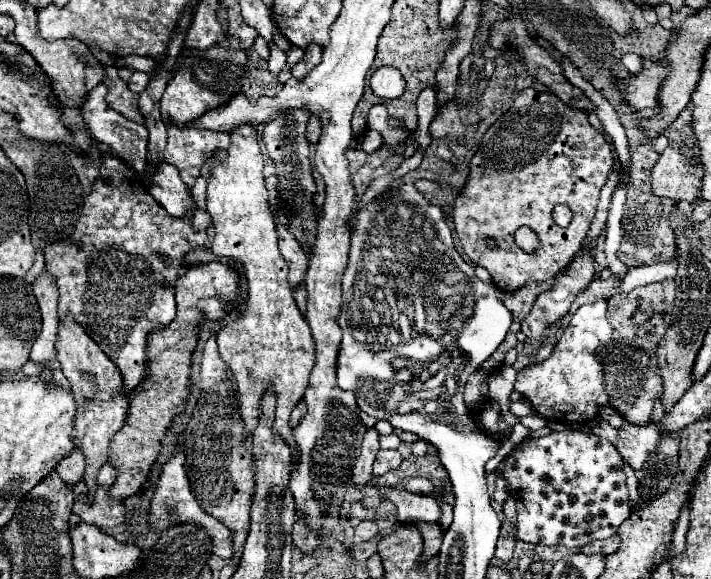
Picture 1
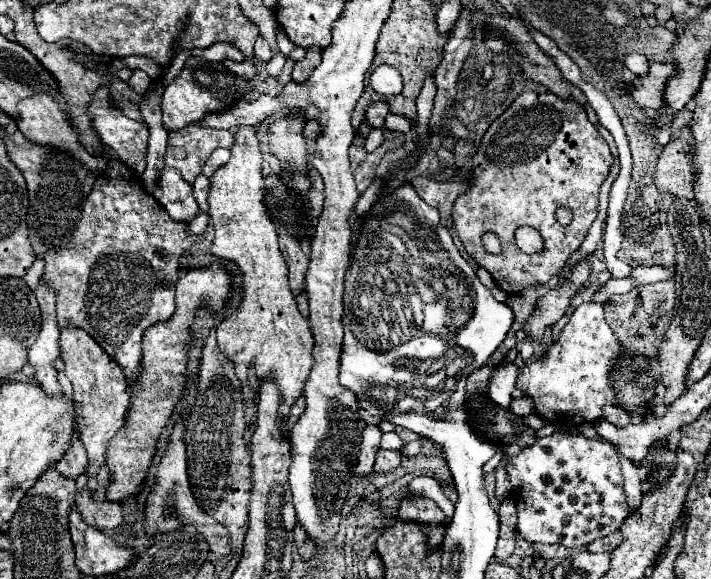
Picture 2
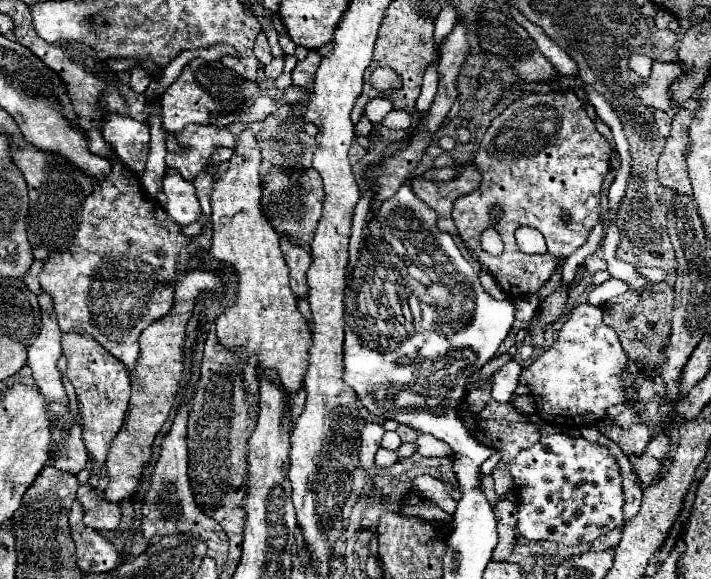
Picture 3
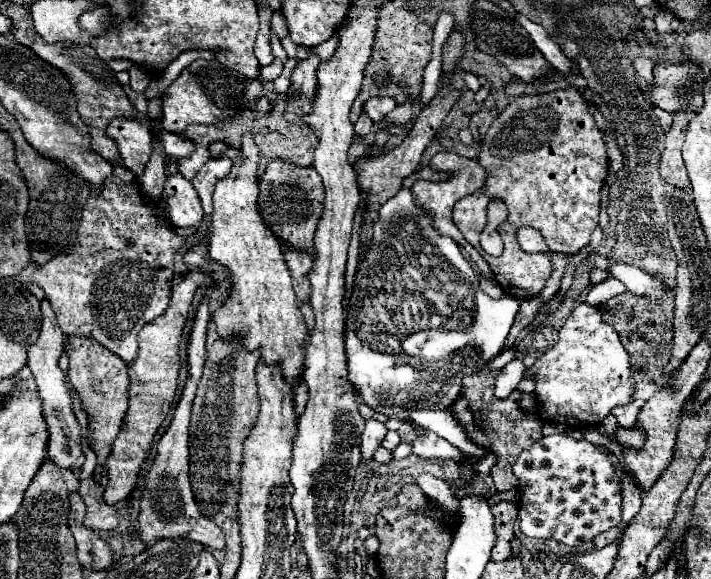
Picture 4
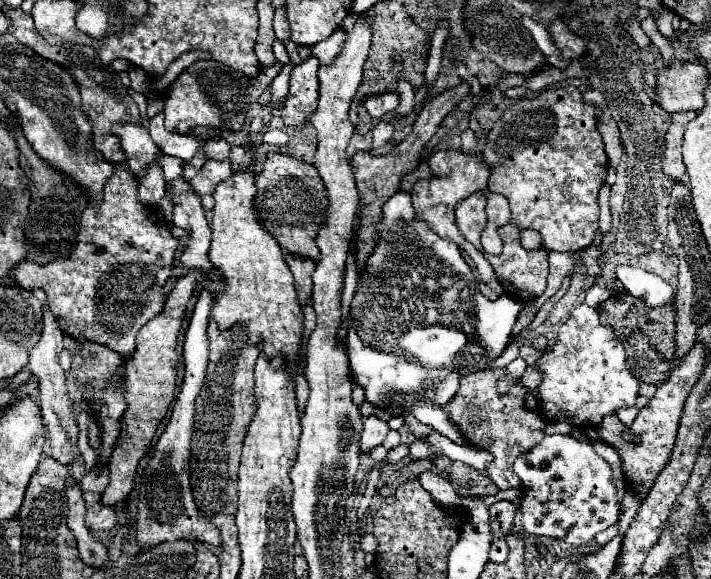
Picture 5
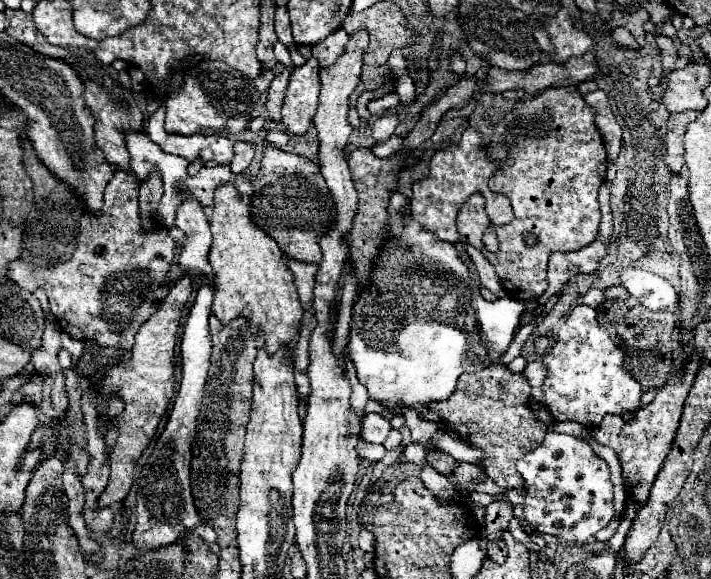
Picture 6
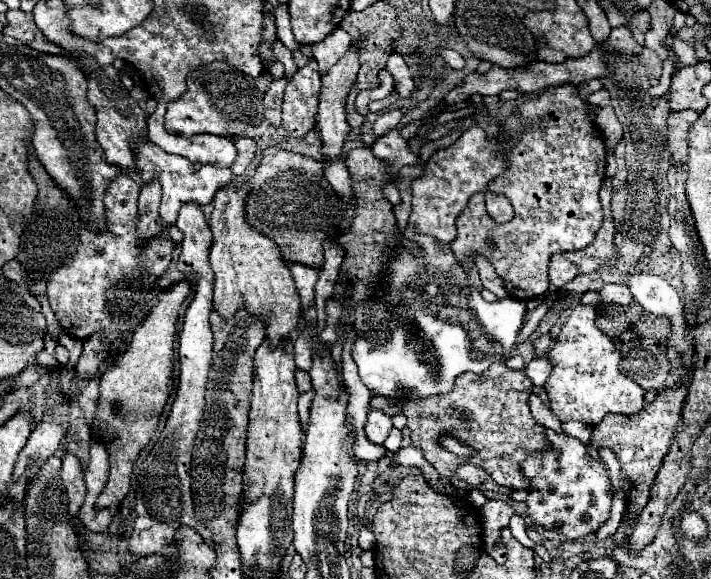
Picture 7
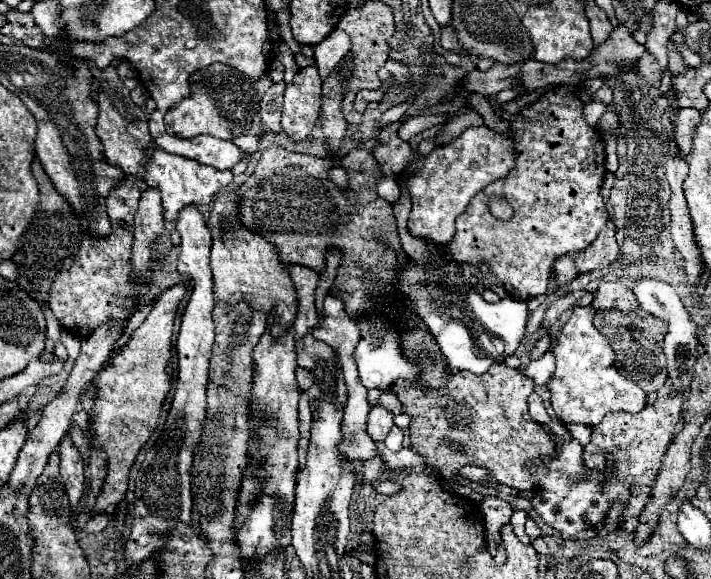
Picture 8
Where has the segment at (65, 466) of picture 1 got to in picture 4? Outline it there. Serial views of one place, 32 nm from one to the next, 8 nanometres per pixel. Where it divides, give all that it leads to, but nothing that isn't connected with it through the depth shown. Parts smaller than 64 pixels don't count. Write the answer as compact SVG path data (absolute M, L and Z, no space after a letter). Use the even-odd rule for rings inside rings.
M42 298L42 332L38 340L28 348L28 368L32 370L32 376L38 386L38 394L44 400L44 414L48 418L48 430L50 430L50 444L48 444L48 458L58 466L66 470L78 470L84 466L84 452L82 452L82 430L76 422L70 406L70 394L64 384L64 372L58 368L58 358L64 352L64 332L60 330L54 310L48 302L48 298Z

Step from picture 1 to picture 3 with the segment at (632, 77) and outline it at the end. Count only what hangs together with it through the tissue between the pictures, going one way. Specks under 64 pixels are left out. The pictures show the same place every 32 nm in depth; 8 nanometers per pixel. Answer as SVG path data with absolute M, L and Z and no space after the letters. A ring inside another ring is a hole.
M654 62L650 78L644 80L640 86L636 86L636 96L642 100L642 104L650 108L670 112L674 108L670 100L670 84L680 76L682 76L682 68L678 64Z

